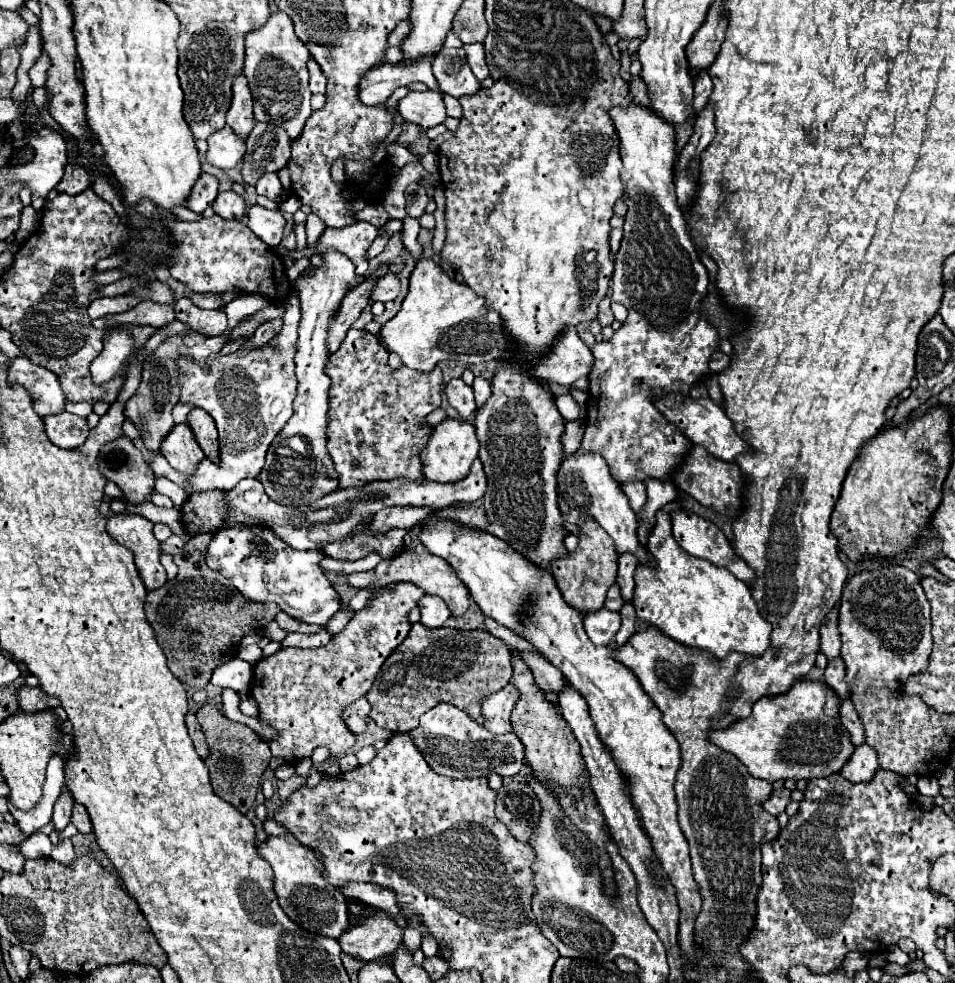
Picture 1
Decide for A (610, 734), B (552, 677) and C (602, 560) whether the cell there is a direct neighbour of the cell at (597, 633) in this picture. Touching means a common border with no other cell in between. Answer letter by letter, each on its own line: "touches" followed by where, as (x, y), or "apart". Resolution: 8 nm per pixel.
A: touches (588, 637)
B: apart
C: touches (592, 610)

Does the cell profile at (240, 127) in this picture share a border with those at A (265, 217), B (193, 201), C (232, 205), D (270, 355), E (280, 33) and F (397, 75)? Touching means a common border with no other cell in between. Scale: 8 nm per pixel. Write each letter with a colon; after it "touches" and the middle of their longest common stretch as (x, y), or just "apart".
A: apart
B: apart
C: apart
D: apart
E: touches (251, 95)
F: apart

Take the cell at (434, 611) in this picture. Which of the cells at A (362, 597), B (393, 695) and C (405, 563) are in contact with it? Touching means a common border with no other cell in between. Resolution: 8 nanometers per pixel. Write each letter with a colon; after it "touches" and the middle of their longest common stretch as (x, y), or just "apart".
A: apart
B: touches (428, 627)
C: touches (441, 599)

